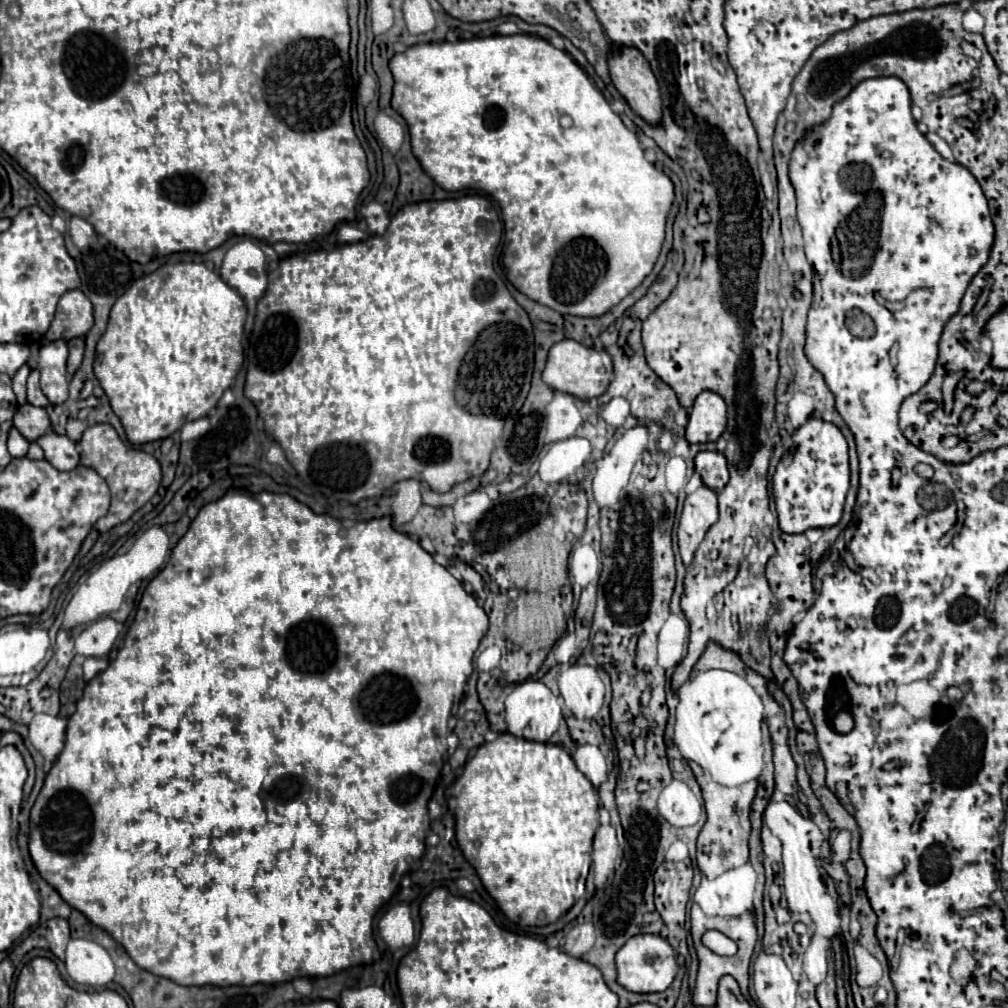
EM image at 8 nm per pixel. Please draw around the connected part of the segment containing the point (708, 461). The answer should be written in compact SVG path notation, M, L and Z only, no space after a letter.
M700 451L694 459L696 471L700 473L704 485L714 491L722 491L728 483L728 463L726 457L718 451Z

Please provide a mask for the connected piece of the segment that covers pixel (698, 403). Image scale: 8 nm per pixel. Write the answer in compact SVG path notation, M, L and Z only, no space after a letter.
M704 391L694 401L688 425L686 439L690 443L710 443L716 441L726 429L726 403L714 391Z

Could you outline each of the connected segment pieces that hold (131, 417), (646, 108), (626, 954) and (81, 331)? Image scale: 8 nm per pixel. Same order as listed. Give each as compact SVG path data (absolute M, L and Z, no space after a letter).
M202 262L162 265L154 273L136 279L132 287L116 299L108 329L96 345L94 373L132 445L166 439L184 423L202 419L216 407L244 361L242 335L246 315L248 309L240 293Z
M618 47L610 51L610 77L614 87L620 91L620 95L628 101L630 109L640 115L646 123L658 127L662 123L662 97L660 97L660 87L658 81L648 65L648 61L644 59L644 55L638 49L632 47Z
M640 933L630 937L616 953L616 969L620 985L624 985L628 991L656 993L656 991L666 991L670 987L670 983L676 977L678 963L672 945L664 937L654 933Z
M72 289L64 293L58 301L56 317L46 333L46 341L64 339L70 341L74 337L84 337L94 325L94 309L88 297L80 289Z

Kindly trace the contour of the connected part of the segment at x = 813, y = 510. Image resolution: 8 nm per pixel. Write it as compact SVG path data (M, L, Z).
M808 419L792 435L792 447L780 459L772 477L778 523L784 533L804 533L812 527L832 527L842 519L850 487L848 443L840 429L822 419Z

